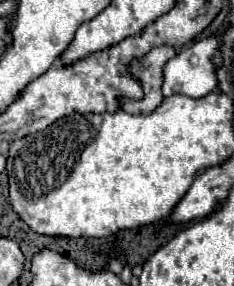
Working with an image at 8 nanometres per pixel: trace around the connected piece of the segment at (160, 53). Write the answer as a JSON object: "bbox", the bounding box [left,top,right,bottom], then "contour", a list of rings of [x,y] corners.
{"bbox":[130,47,176,113],"contour":[[[156,47],[150,53],[146,53],[142,59],[134,59],[130,63],[130,73],[144,89],[144,99],[132,103],[132,113],[152,113],[164,99],[160,87],[162,87],[162,69],[168,59],[172,59],[176,51],[172,47]]]}

